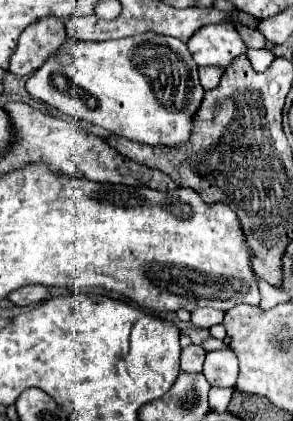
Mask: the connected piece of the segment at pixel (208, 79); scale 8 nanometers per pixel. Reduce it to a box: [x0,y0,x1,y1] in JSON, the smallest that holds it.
[200,66,224,90]

